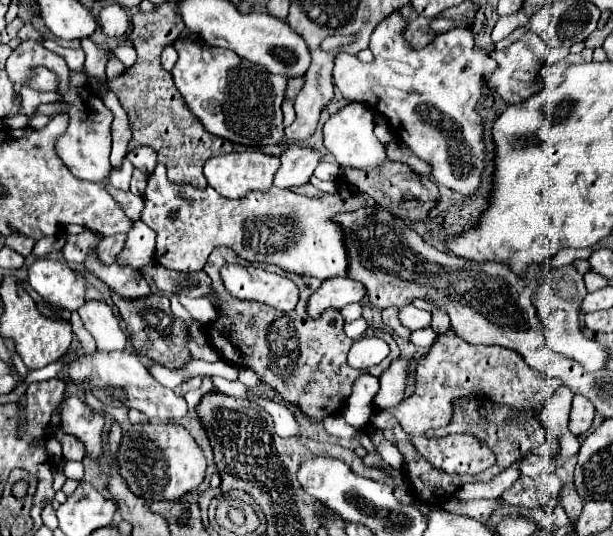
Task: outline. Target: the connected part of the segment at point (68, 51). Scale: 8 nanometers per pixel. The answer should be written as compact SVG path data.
M44 40L42 42L44 48L64 56L66 64L72 68L72 70L84 70L84 50L82 48L66 48L66 46L60 46L58 42L54 40Z

